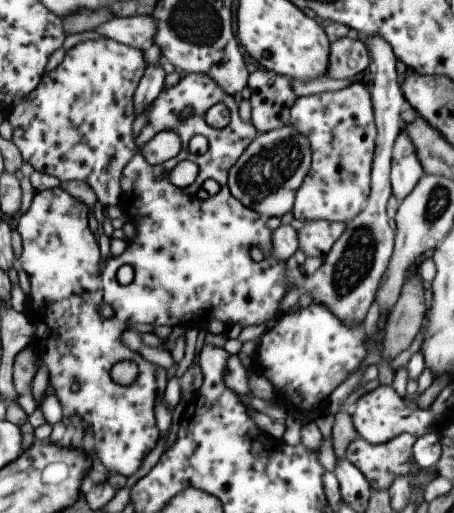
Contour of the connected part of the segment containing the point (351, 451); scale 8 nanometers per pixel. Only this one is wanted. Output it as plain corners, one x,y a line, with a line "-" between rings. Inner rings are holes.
403,433
397,437
393,437
391,441
373,445
357,436
348,443
345,449
345,458
361,472
361,475
367,479
367,483
374,490
382,491
389,489
389,485
393,483
395,477
405,477
407,485
415,490
419,490
420,487
424,487
423,489
425,489
425,485
433,477
437,477
437,471
435,471
435,465
433,465
431,466
431,471
423,471
423,469
417,467
418,473
416,475
409,473
409,461
413,462
411,447
416,440
417,437
413,437
409,433
-
426,472
430,473
429,477
425,476

